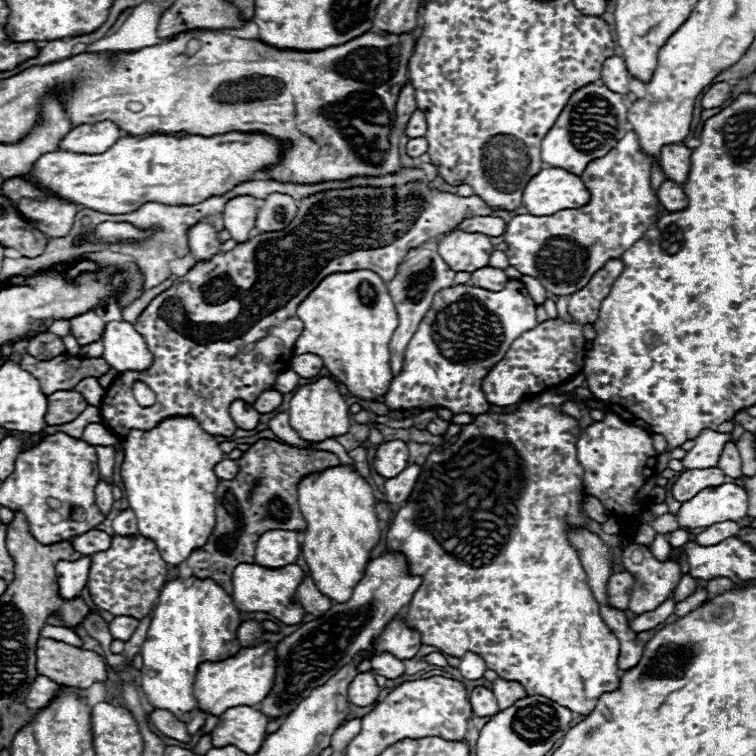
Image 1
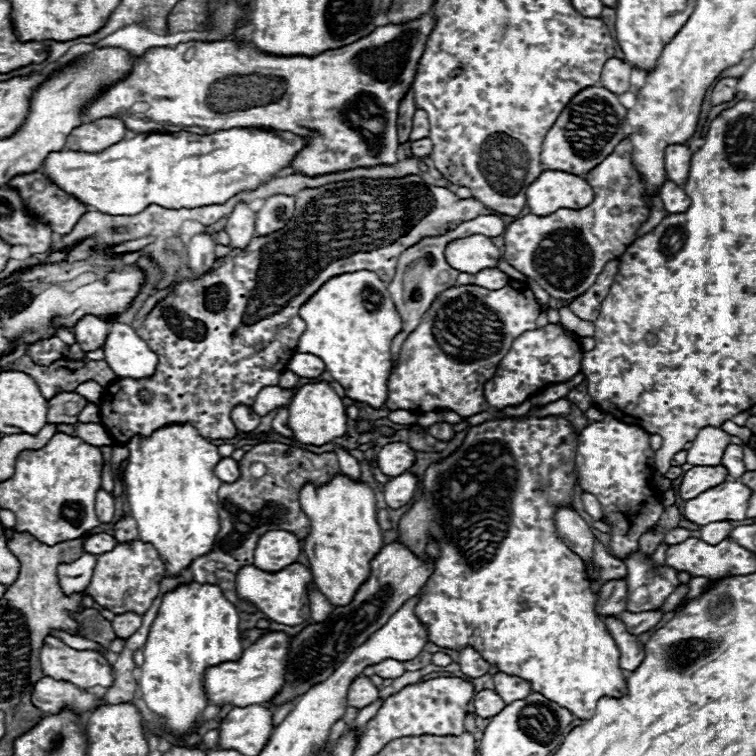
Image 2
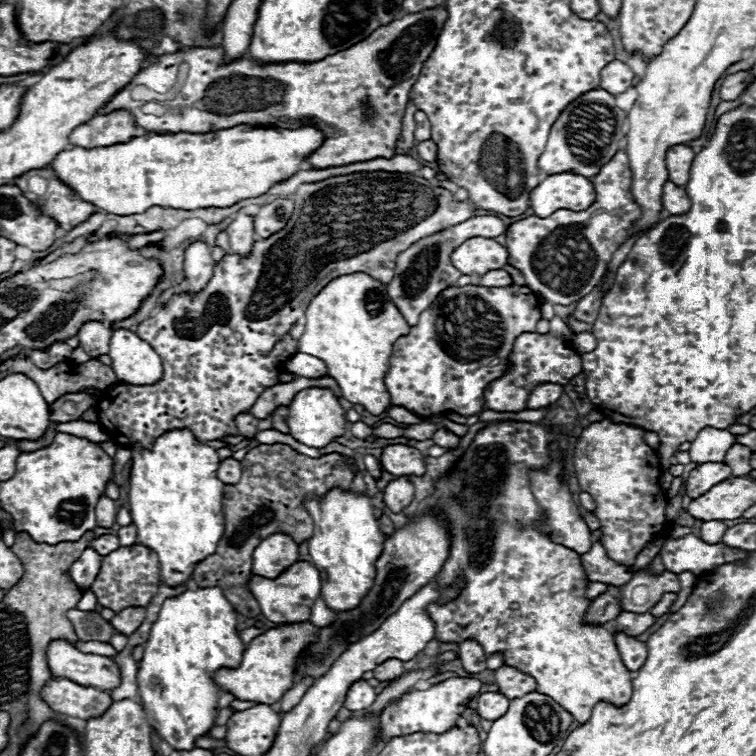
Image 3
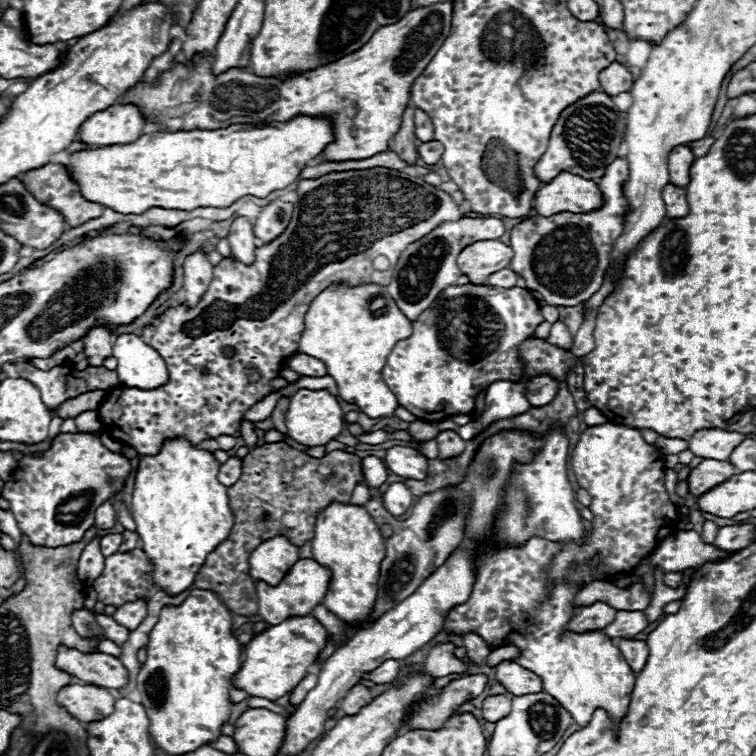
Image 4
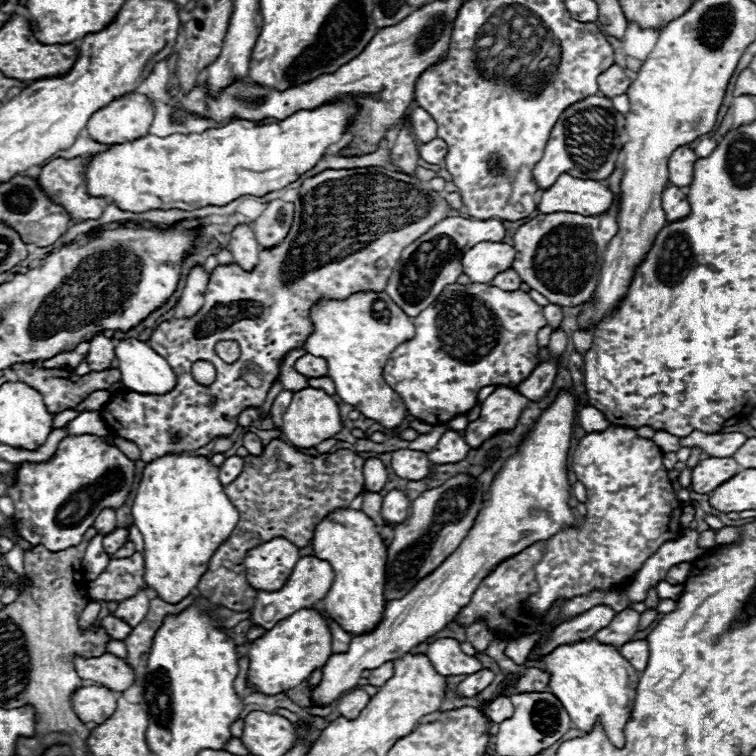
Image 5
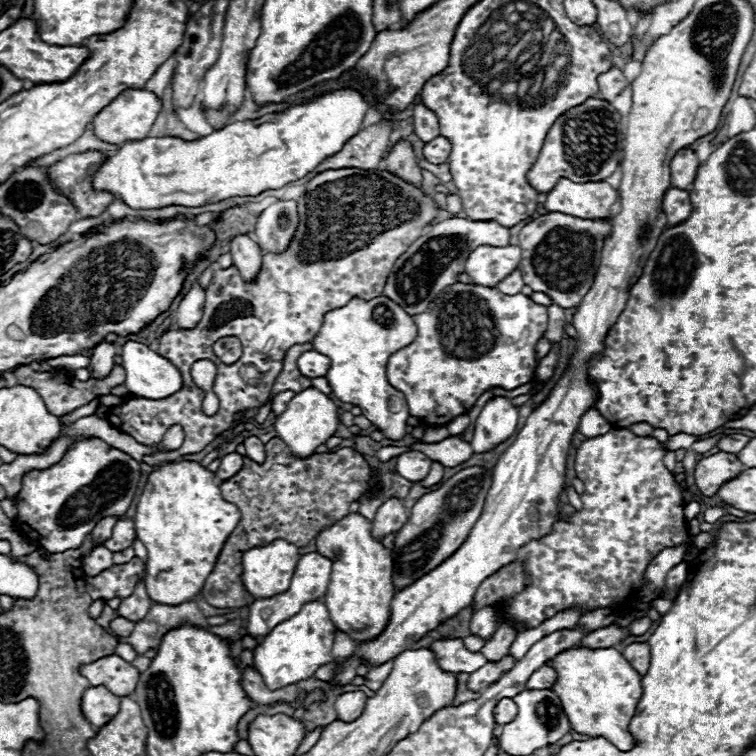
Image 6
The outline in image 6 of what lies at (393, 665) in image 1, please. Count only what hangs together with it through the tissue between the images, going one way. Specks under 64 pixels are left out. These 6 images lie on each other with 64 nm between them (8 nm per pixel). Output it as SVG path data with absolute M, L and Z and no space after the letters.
M384 662L378 668L370 668L370 672L366 674L366 686L372 690L378 690L386 682L390 672L392 672L392 662Z

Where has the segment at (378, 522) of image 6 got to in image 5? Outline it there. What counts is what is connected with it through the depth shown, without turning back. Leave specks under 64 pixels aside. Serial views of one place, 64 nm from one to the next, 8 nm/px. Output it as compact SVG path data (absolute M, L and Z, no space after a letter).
M390 490L382 502L382 518L388 524L400 524L408 518L408 498L402 490Z

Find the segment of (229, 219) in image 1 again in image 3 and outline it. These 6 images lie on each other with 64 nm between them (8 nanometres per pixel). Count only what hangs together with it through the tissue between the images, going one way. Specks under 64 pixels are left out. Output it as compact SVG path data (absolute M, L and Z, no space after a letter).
M238 210L232 216L230 226L226 228L228 236L230 236L230 252L234 254L248 254L252 248L252 242L256 240L254 236L254 218L248 216L244 210Z

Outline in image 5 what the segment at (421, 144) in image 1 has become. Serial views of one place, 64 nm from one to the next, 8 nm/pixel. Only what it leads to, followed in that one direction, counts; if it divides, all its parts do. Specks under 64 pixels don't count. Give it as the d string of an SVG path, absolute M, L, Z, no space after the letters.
M434 138L432 142L422 144L422 146L418 148L418 152L420 152L420 158L422 158L424 162L428 162L428 164L440 164L440 162L444 160L446 152L448 152L448 146L446 146L444 140Z

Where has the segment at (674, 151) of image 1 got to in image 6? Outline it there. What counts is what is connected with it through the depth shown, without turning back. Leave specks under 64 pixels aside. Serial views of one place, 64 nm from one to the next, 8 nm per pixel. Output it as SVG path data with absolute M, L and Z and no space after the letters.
M690 148L678 150L676 156L670 162L672 186L680 188L680 190L686 190L694 182L696 170L698 170L698 158L696 158L694 150L690 150Z

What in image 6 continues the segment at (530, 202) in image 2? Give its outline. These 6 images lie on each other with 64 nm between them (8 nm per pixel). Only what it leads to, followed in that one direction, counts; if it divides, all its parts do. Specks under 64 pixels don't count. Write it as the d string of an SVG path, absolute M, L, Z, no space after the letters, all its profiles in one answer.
M560 178L558 184L546 194L544 208L548 212L564 212L578 218L610 218L612 204L618 192L606 182L572 182Z

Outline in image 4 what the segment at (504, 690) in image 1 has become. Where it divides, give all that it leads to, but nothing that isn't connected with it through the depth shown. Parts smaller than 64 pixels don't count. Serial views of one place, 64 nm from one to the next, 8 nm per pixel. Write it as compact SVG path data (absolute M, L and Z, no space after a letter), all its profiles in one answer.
M504 660L502 664L496 666L496 680L512 696L534 694L534 692L540 692L542 690L542 680L534 672L518 666L512 660Z

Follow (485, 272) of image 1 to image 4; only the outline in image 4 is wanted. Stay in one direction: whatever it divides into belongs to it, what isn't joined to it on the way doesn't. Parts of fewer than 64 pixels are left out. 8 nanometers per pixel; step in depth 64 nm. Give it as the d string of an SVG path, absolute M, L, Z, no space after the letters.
M504 268L504 270L498 270L496 274L490 274L486 284L488 286L500 286L500 288L512 288L512 286L516 286L516 274L512 270Z

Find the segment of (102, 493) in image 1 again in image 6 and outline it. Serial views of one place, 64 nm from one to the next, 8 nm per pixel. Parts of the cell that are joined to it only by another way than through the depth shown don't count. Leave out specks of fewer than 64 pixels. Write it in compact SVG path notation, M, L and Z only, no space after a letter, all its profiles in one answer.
M102 518L102 520L94 526L94 530L92 530L94 540L98 540L98 542L108 540L108 538L110 538L110 534L112 534L114 524L116 524L116 518Z

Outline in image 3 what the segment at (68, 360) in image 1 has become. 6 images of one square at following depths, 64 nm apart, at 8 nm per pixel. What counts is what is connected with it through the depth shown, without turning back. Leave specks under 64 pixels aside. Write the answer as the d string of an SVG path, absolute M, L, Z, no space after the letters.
M22 358L14 362L14 372L22 372L32 378L48 404L68 392L80 392L86 386L106 390L116 382L116 374L112 372L112 368L98 360L88 360L84 364L58 362L52 368L42 370L36 368L30 358Z

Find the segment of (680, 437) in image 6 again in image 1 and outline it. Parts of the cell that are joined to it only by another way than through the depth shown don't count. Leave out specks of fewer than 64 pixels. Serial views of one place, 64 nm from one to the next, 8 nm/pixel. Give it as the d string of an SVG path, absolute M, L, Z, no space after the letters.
M704 430L696 436L696 444L692 450L686 452L682 458L684 468L688 470L702 470L702 468L716 468L718 458L722 454L724 444L730 442L730 434L720 434L716 430Z

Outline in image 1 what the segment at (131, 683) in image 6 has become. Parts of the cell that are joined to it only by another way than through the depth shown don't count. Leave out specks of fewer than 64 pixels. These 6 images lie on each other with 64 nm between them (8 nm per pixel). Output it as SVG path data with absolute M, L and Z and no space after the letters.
M40 638L36 644L36 670L54 682L88 688L108 676L106 662L90 650L80 650L52 638Z

